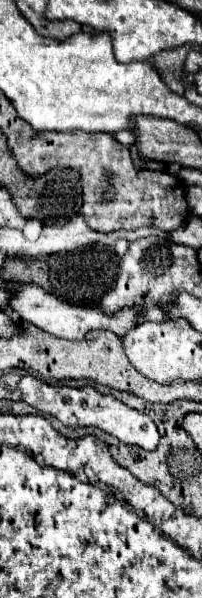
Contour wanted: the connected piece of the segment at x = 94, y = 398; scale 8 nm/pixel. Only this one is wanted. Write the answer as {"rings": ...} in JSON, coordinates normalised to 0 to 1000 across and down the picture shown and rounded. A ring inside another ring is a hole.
{"rings":[[[114,629],[94,639],[94,652],[114,659],[104,662],[114,672],[183,682],[193,689],[233,689],[233,692],[292,699],[322,712],[351,712],[351,716],[470,712],[470,716],[500,716],[500,719],[559,726],[599,739],[698,746],[708,753],[767,753],[767,746],[787,739],[777,712],[728,692],[619,679],[599,669],[559,666],[550,659],[490,659],[460,645],[411,645],[411,649],[252,645],[252,642],[223,642],[163,629]]]}

